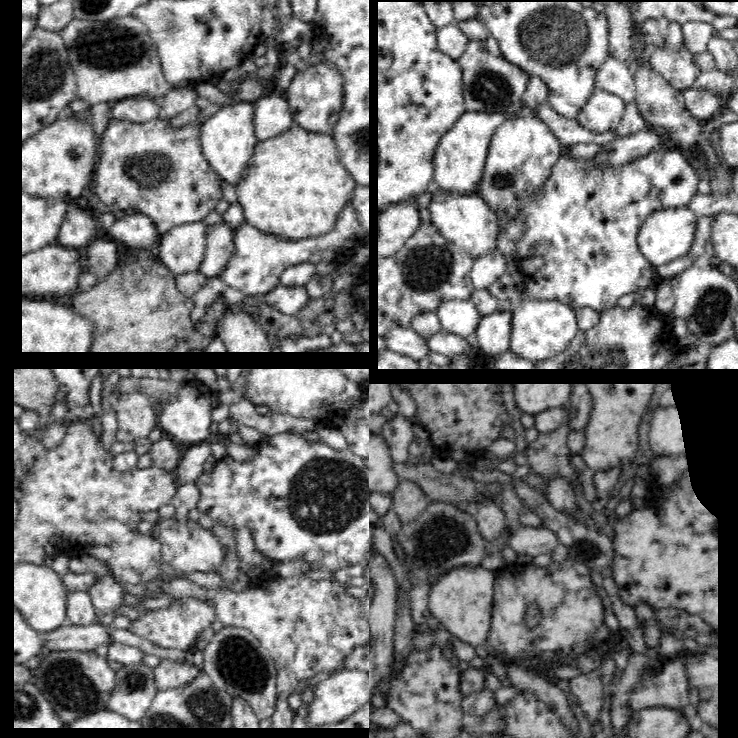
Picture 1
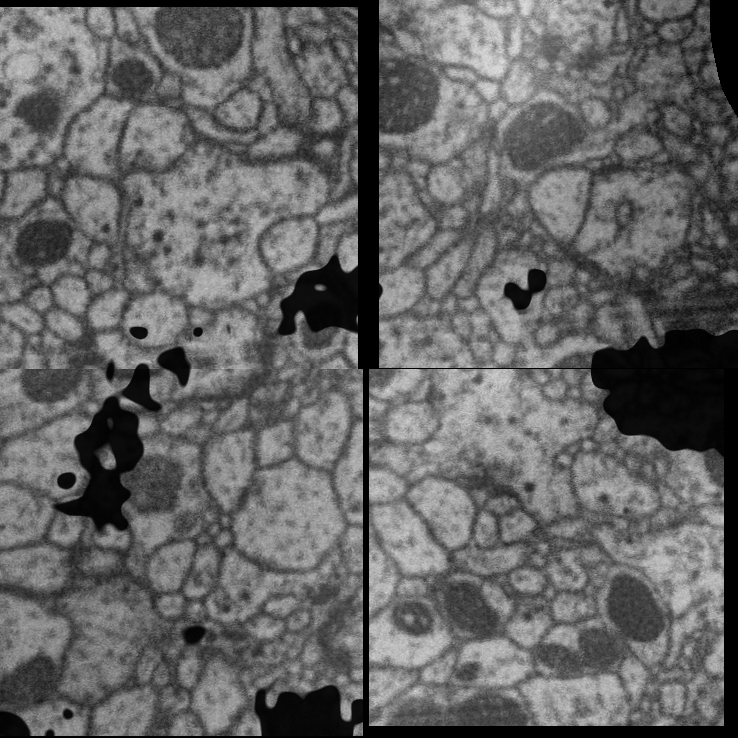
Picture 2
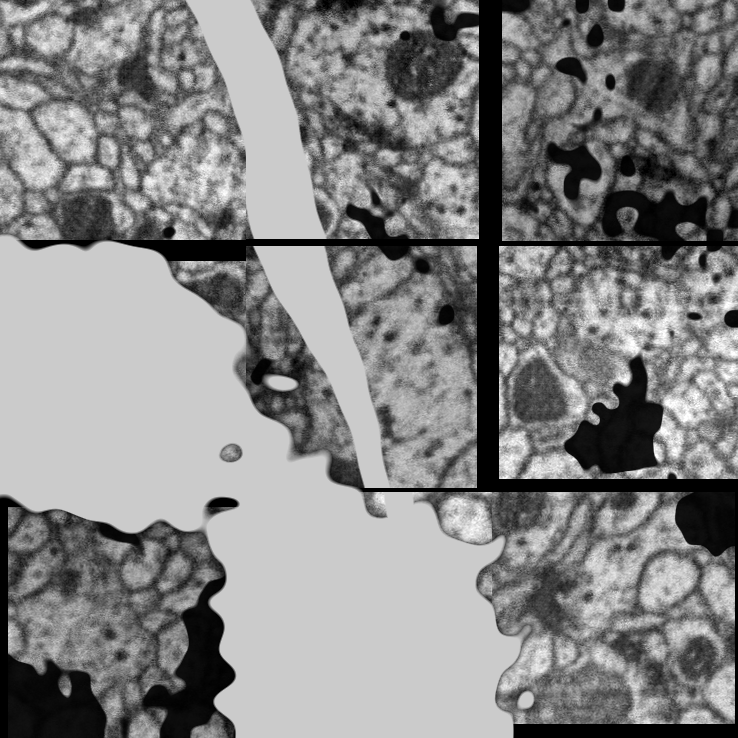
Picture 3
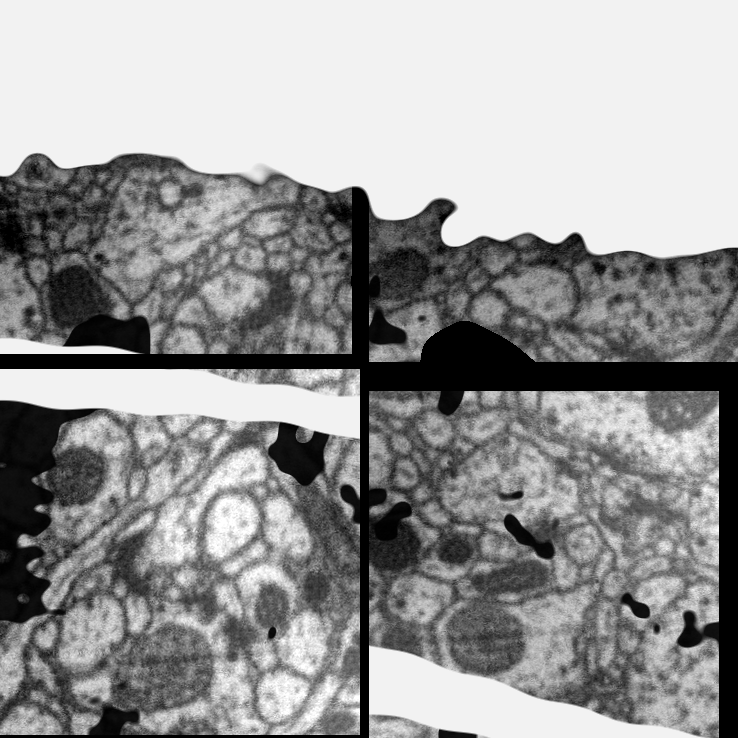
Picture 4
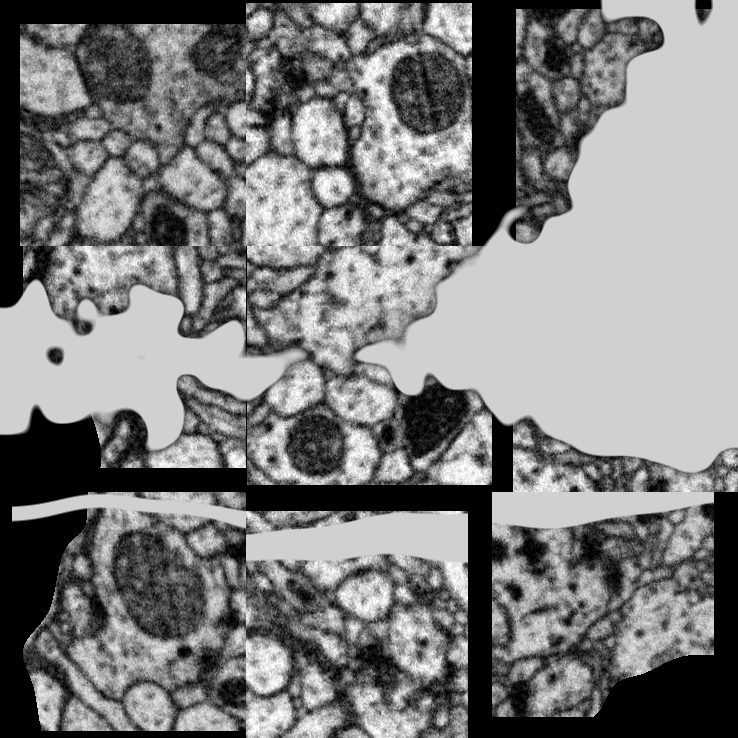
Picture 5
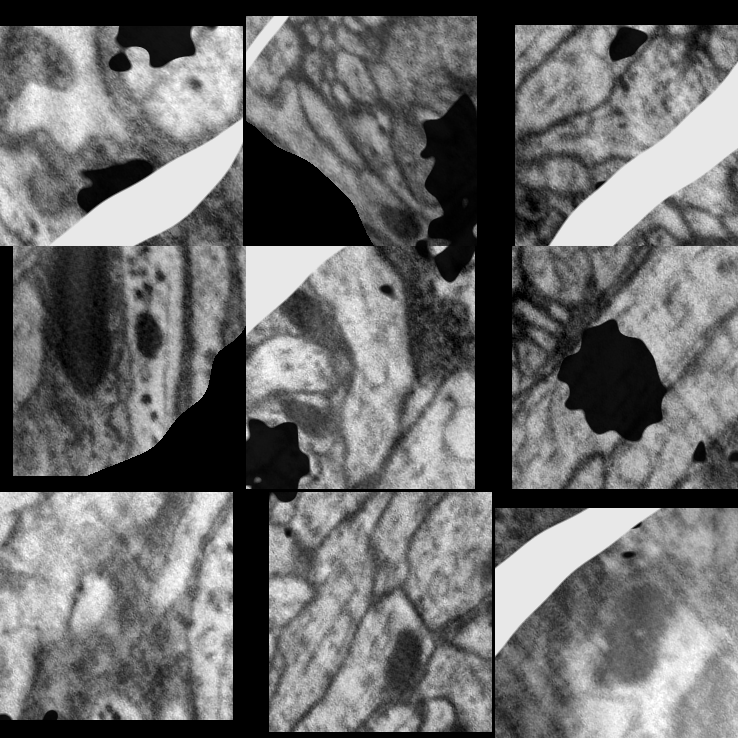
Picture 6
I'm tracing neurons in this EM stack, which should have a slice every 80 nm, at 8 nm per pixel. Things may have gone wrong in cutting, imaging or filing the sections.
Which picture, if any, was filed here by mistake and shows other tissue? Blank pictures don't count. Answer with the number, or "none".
6

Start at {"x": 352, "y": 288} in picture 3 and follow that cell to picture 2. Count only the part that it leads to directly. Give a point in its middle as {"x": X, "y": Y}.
{"x": 391, "y": 294}

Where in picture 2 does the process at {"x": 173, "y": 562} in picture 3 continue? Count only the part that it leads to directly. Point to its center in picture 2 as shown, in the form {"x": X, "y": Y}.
{"x": 207, "y": 571}

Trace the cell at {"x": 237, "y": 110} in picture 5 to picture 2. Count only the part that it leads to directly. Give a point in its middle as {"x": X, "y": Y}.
{"x": 168, "y": 572}

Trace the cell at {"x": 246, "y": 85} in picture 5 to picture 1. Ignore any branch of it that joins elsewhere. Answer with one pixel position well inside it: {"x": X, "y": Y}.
{"x": 136, "y": 231}

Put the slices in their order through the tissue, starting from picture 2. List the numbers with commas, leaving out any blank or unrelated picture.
2, 1, 3, 4, 5

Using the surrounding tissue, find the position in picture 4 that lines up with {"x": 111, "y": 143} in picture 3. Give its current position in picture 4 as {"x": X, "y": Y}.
{"x": 416, "y": 465}

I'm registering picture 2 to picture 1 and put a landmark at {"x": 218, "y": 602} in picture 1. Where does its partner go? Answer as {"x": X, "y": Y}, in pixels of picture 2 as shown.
{"x": 619, "y": 541}

